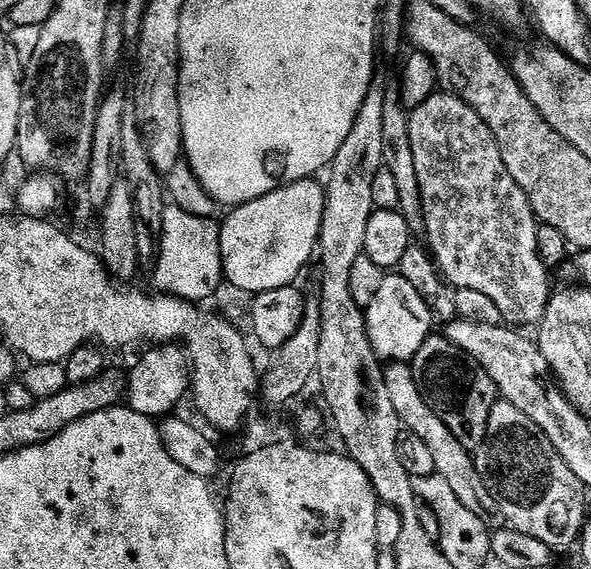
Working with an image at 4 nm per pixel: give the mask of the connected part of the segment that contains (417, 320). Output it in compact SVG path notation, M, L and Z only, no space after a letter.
M388 275L385 283L381 283L381 291L377 299L369 303L365 310L367 314L367 334L369 343L380 362L394 363L397 361L414 361L417 351L425 343L425 339L432 336L431 329L432 306L421 295L417 295L415 288L398 275Z

